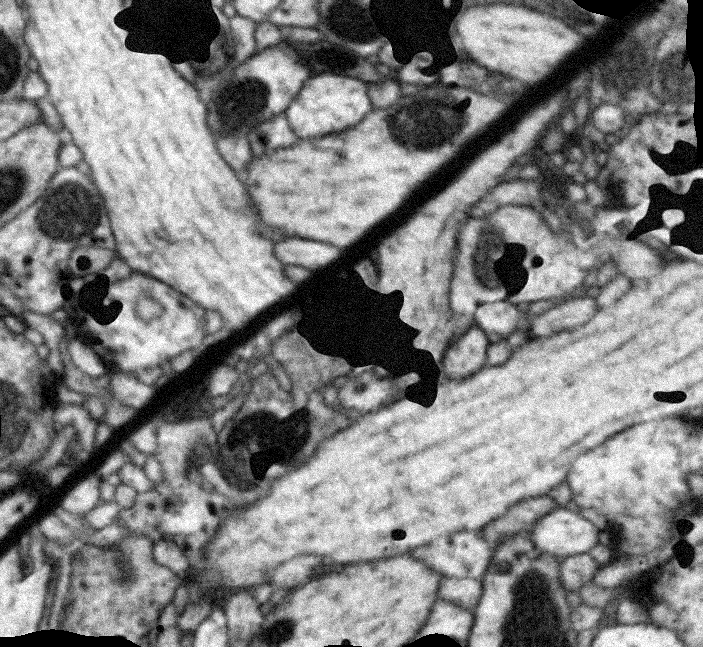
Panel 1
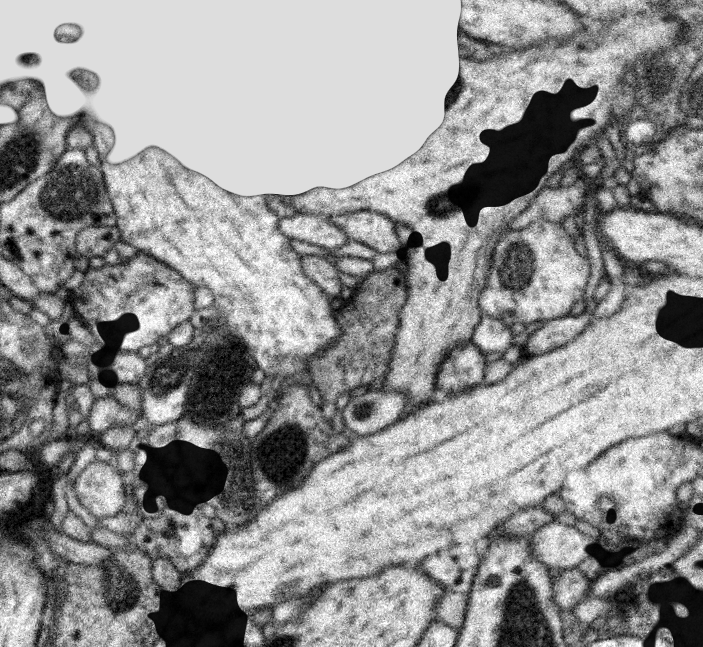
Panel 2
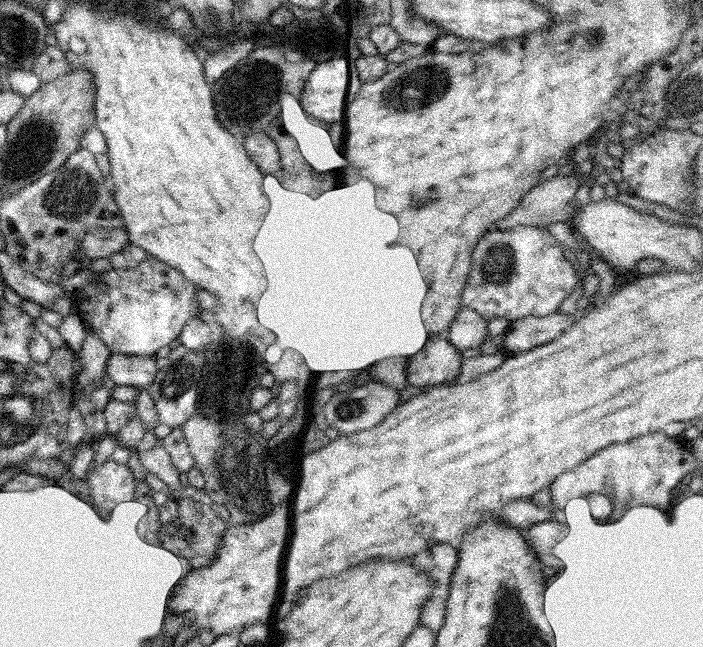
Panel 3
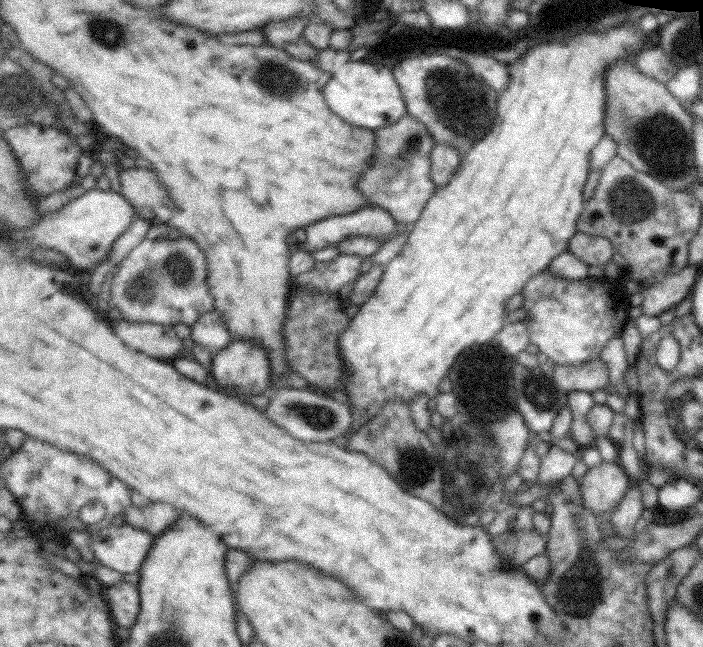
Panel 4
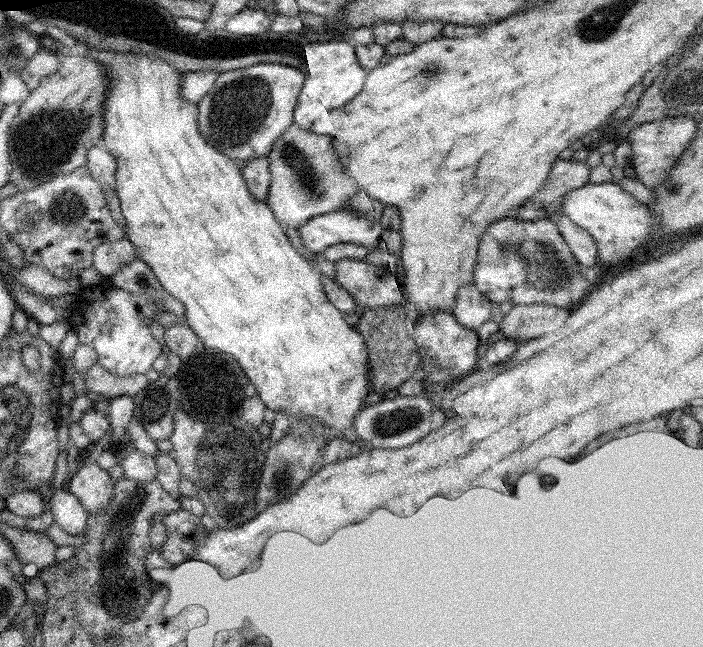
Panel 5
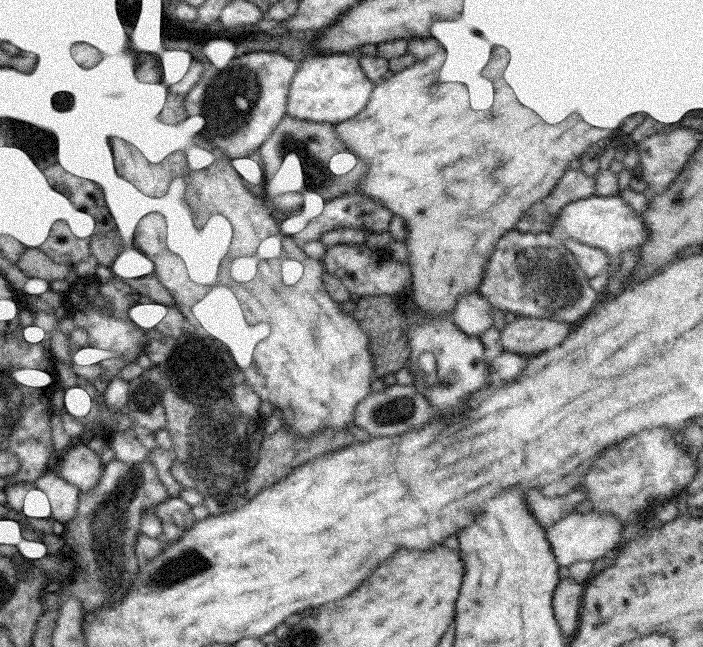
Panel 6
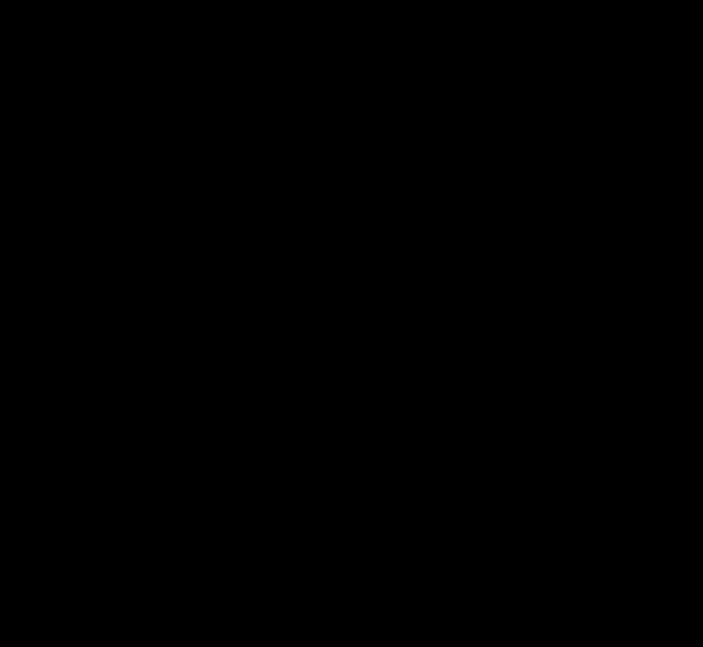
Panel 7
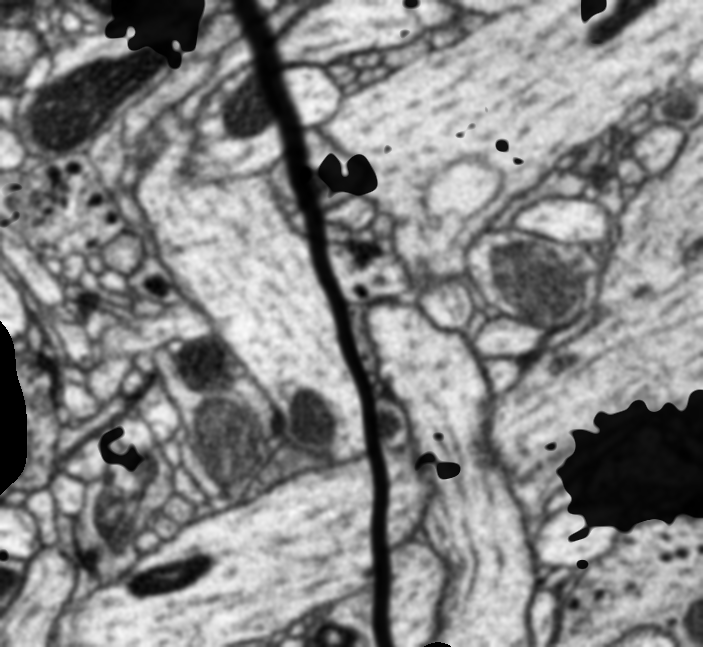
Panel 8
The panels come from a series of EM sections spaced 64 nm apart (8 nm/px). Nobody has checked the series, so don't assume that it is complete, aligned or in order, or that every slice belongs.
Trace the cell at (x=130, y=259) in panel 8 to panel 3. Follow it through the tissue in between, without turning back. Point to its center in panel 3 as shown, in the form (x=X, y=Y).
(x=99, y=243)

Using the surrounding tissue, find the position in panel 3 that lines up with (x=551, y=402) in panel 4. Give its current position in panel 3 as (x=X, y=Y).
(x=159, y=397)

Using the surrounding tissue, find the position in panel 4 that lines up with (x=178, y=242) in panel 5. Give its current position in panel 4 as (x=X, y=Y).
(x=522, y=235)

